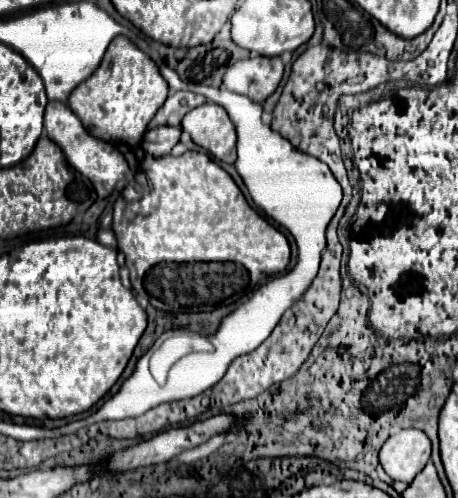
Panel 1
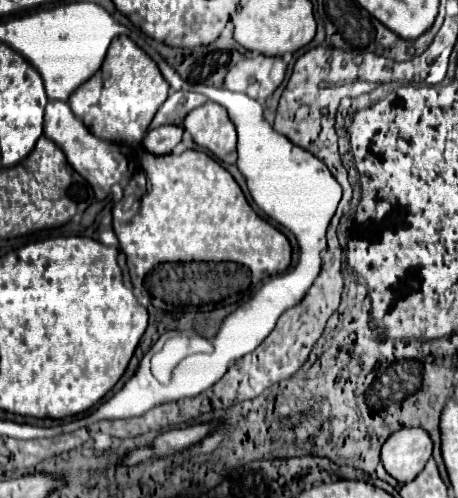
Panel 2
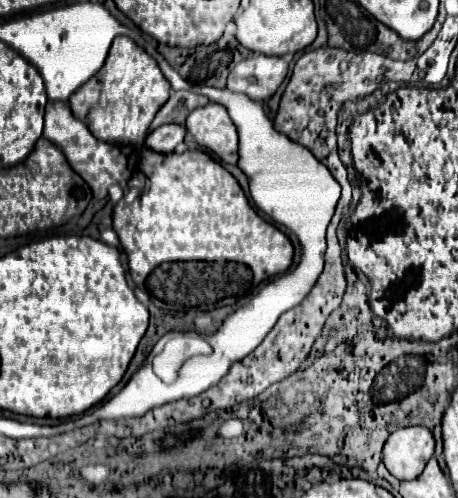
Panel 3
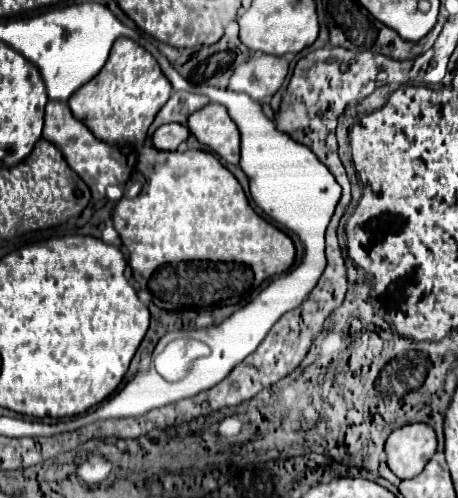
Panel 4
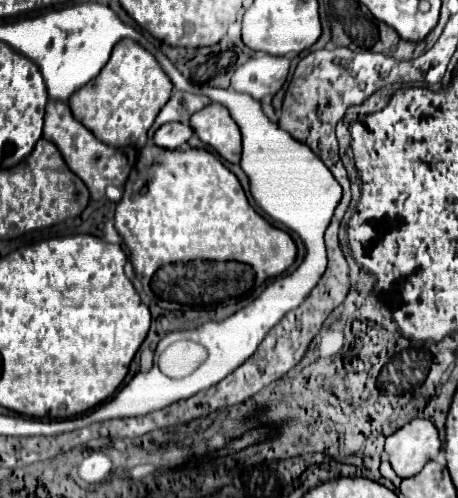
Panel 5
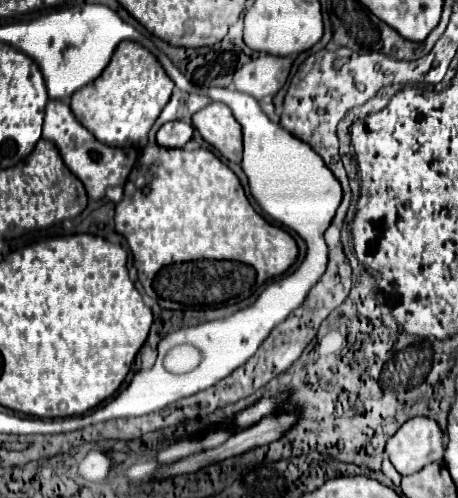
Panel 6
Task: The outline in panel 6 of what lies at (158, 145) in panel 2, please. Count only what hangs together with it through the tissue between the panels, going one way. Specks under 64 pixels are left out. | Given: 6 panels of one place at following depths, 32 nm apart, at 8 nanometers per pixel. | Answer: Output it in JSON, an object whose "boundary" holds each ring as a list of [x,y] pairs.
{"boundary":[[[168,122],[164,124],[158,134],[156,142],[166,148],[182,148],[194,134],[194,126],[186,122]]]}

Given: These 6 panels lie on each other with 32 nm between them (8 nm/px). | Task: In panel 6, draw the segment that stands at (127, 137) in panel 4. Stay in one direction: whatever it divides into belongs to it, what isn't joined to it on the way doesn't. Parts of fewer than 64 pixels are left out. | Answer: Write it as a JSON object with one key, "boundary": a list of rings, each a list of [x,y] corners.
{"boundary":[[[126,40],[120,48],[116,48],[102,74],[92,84],[86,84],[80,92],[72,94],[70,108],[80,124],[84,124],[84,128],[88,128],[100,142],[118,148],[144,148],[148,132],[156,122],[156,116],[160,116],[164,104],[168,104],[172,90],[174,84],[156,56],[142,44]]]}

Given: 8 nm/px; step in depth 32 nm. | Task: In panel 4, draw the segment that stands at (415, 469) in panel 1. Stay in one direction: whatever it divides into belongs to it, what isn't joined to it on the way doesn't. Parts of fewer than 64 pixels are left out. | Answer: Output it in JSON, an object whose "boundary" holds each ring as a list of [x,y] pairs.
{"boundary":[[[412,422],[388,436],[388,466],[400,480],[414,478],[424,470],[426,462],[434,458],[436,448],[438,440],[434,428],[424,422]]]}

